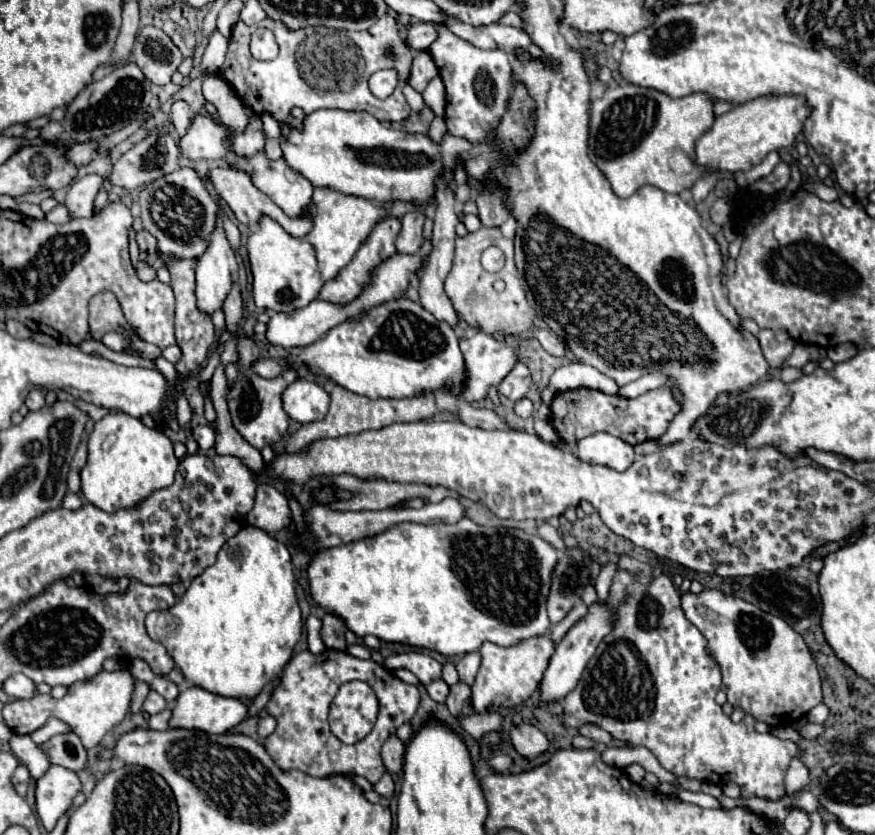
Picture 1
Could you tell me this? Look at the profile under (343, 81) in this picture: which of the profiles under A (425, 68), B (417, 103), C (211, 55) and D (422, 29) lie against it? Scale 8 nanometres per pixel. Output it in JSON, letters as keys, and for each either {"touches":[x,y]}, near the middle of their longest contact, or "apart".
{"A":{"touches":[411,68]},"B":{"touches":[405,98]},"C":{"touches":[224,60]},"D":{"touches":[407,46]}}

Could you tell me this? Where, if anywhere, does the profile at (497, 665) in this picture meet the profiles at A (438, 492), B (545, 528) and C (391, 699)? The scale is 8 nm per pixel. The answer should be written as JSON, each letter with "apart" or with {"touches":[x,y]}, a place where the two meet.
{"A":"apart","B":"apart","C":"apart"}

